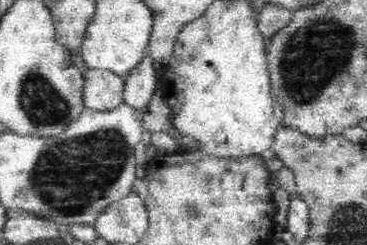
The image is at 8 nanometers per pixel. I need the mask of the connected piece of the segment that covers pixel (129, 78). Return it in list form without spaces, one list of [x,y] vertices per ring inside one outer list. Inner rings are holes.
[[[146,48],[140,63],[137,63],[125,77],[123,104],[132,105],[135,109],[144,111],[157,89],[158,76],[152,54]]]

